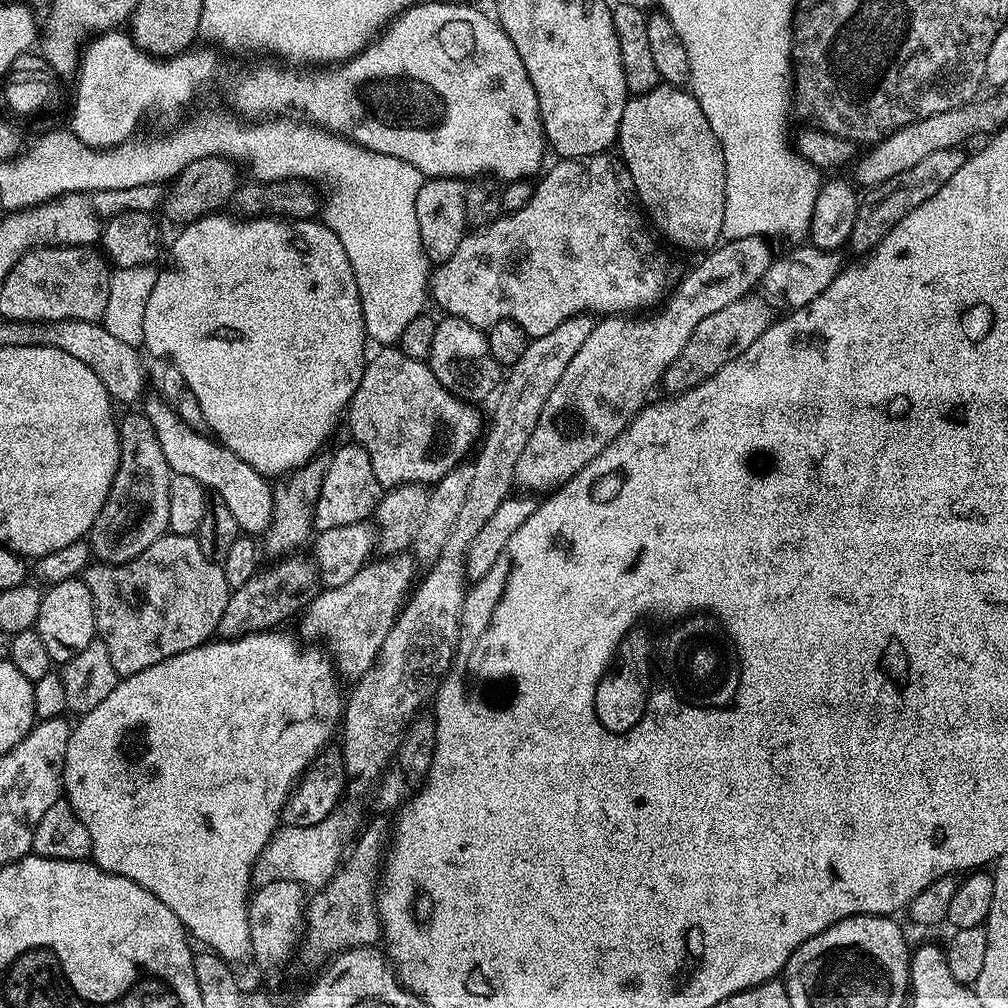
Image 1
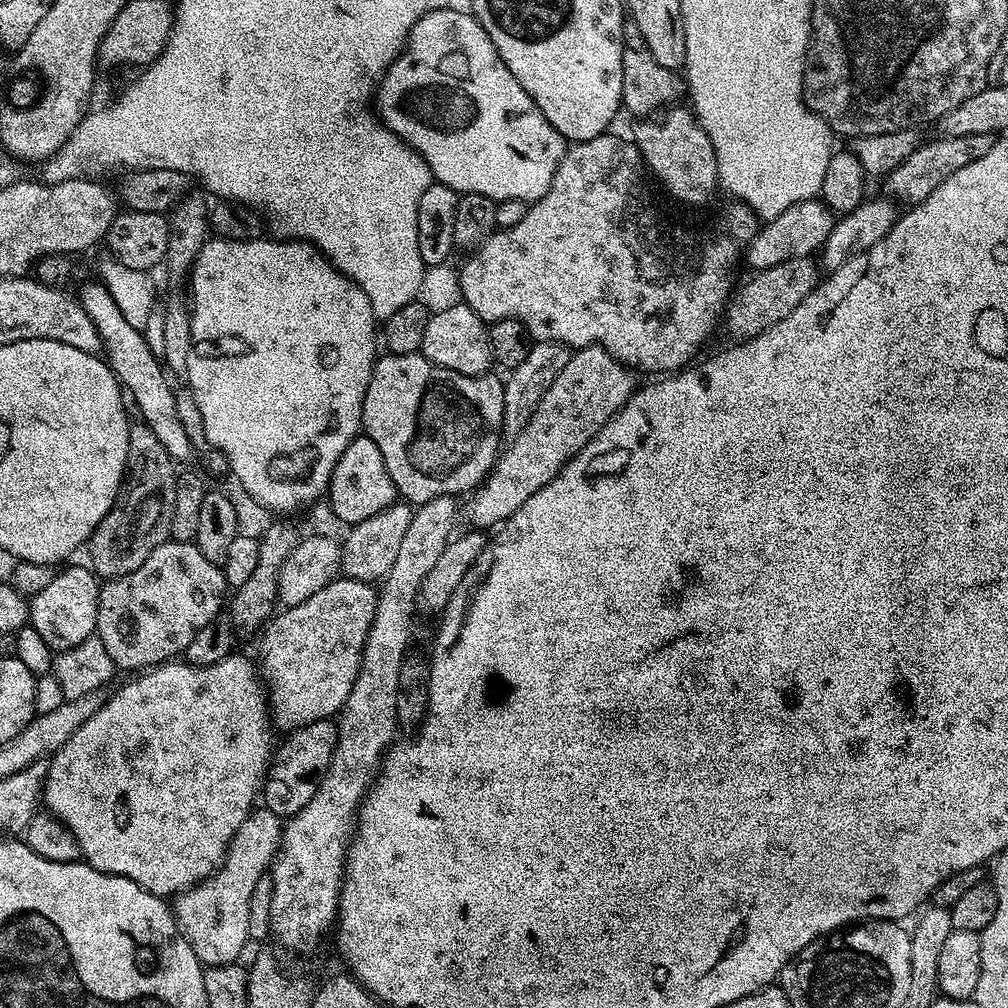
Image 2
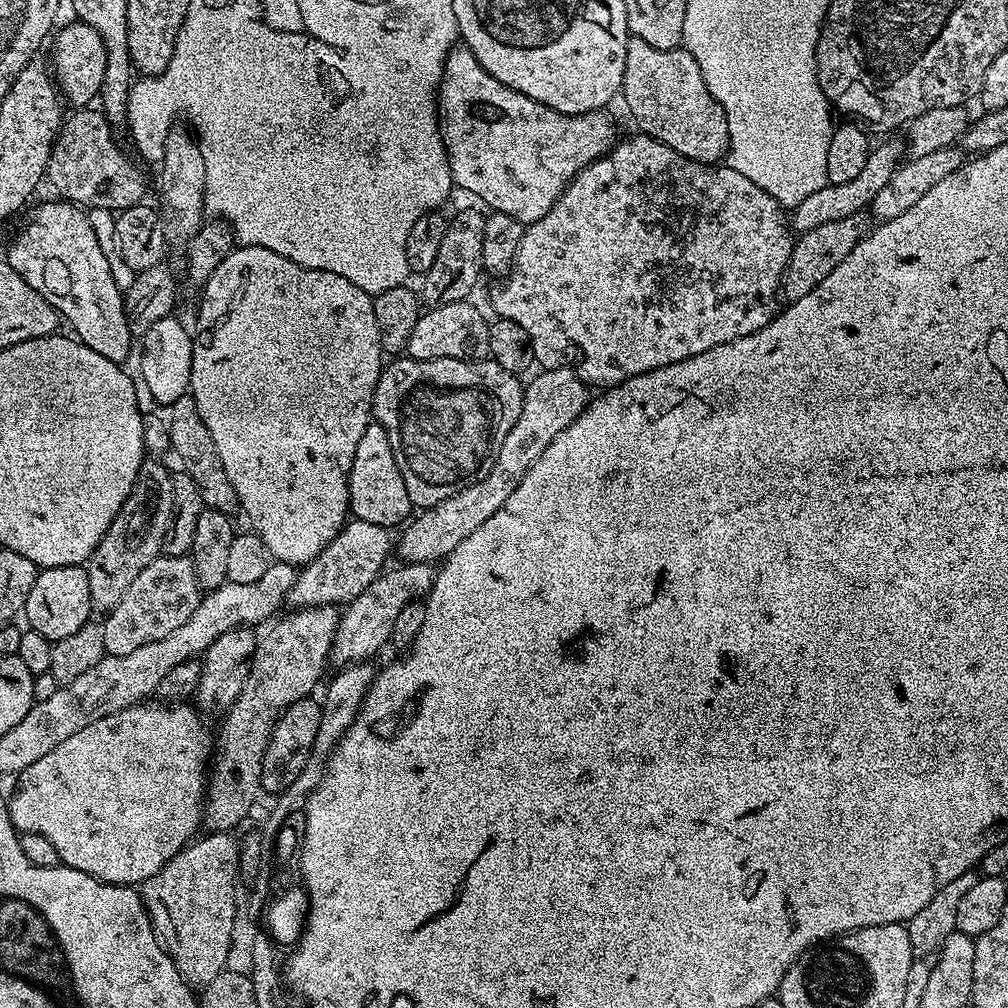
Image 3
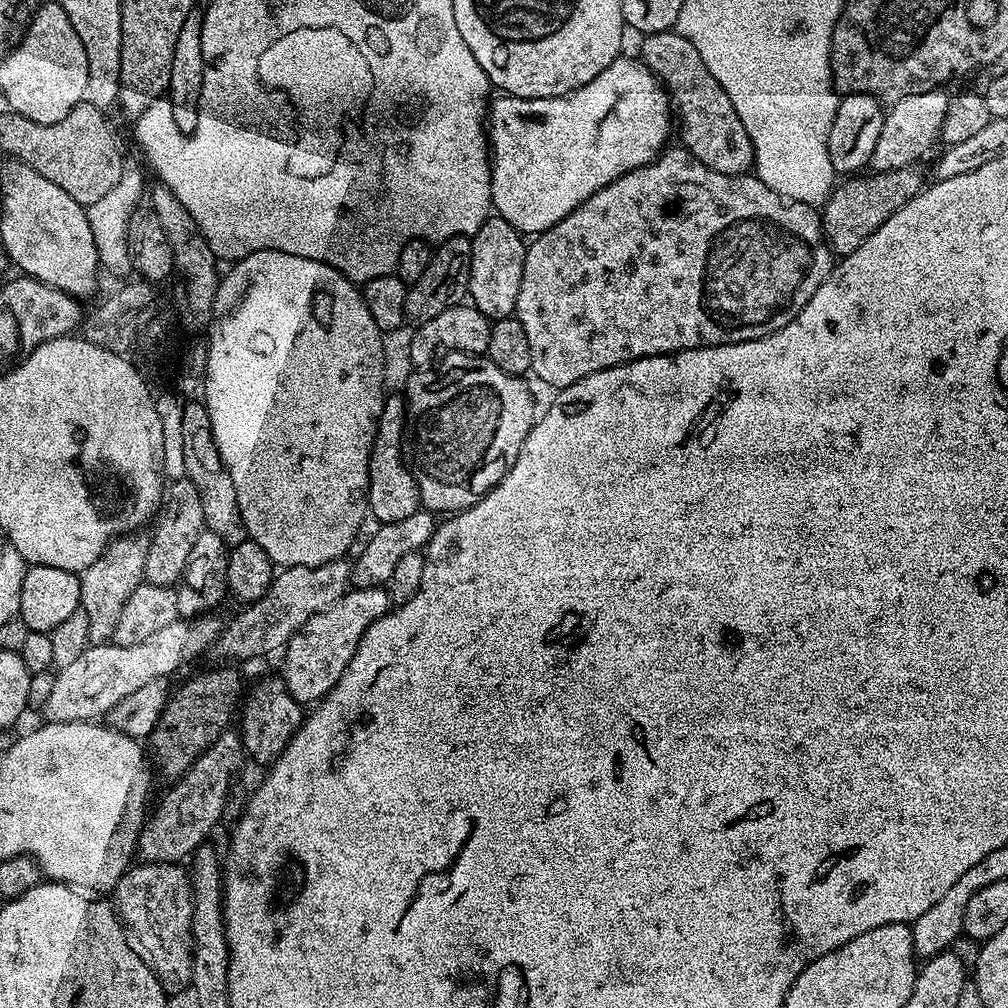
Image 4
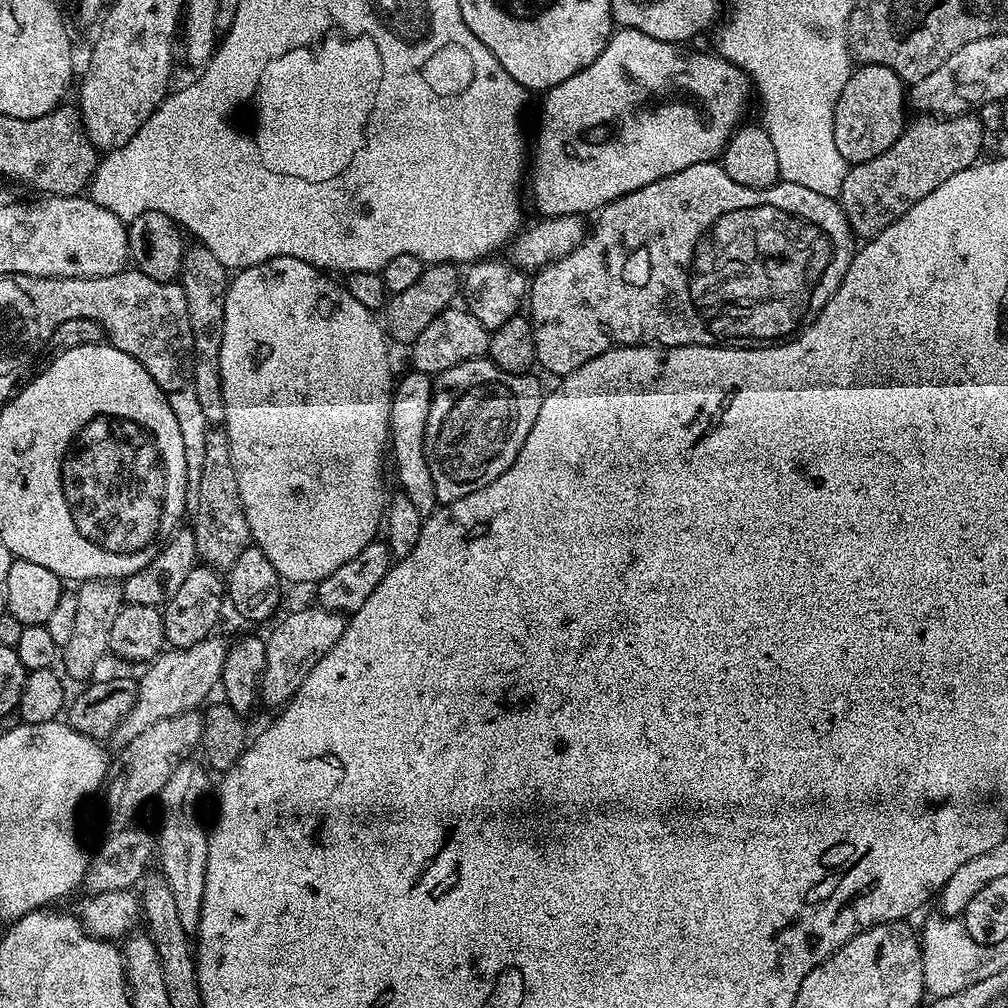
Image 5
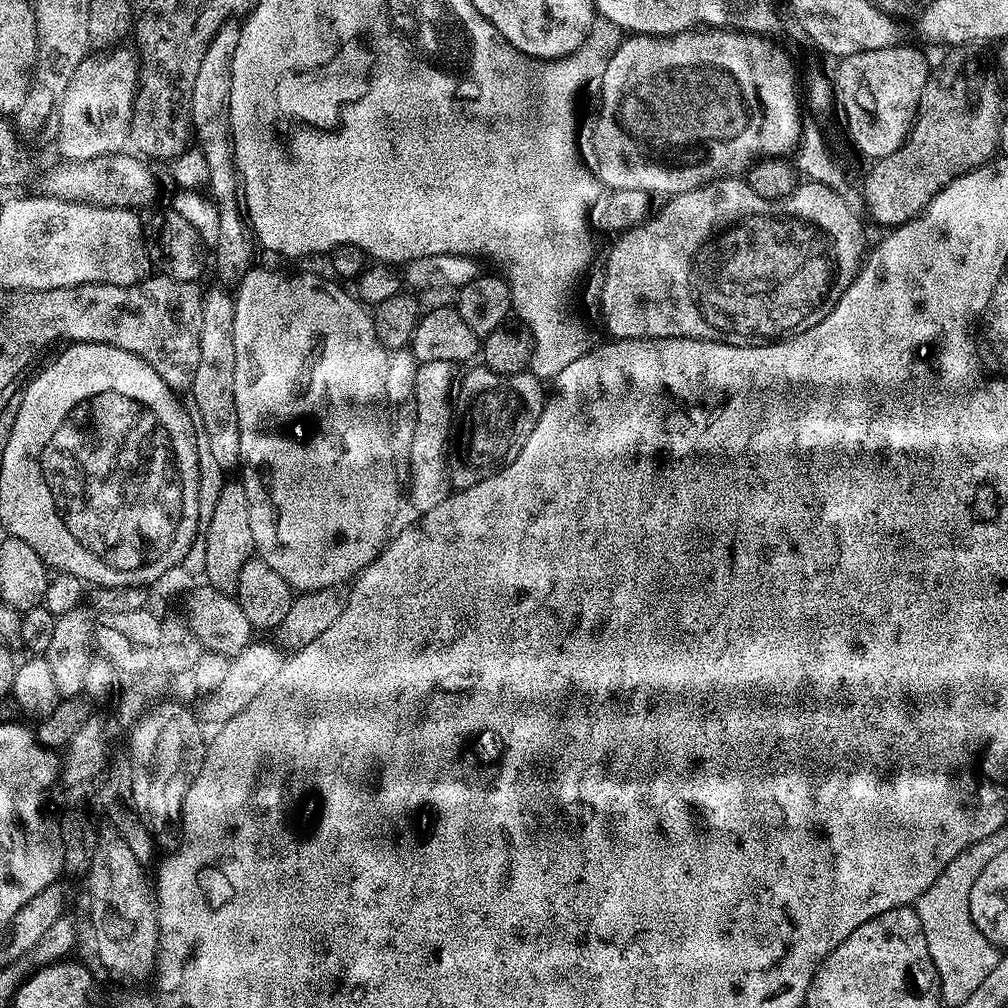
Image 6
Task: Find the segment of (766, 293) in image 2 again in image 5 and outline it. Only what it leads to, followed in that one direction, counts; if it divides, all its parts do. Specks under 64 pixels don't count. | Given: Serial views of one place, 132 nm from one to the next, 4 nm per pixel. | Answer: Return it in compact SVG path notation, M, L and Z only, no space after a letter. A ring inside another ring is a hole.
M926 114L916 119L920 120L914 121L913 124L911 121L900 133L900 137L885 152L878 154L878 158L870 158L861 164L851 165L844 176L838 203L848 220L849 229L864 236L863 238L877 236L882 230L886 230L886 226L902 218L902 214L906 214L910 206L926 198L930 190L938 190L938 186L942 186L946 178L954 178L954 174L966 170L981 157L980 147L984 144L986 131L975 115L963 114L941 118L935 114Z

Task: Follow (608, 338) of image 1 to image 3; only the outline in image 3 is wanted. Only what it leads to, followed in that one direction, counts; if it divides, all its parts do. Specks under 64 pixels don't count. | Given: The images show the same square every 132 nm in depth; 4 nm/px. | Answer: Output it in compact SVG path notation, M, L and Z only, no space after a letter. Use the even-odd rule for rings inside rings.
M880 144L877 148L875 145L869 151L866 166L862 166L861 172L852 181L841 184L827 183L822 190L814 190L810 198L798 202L798 206L790 212L791 227L801 233L814 230L814 226L822 226L825 222L838 222L838 218L850 218L856 212L864 212L871 205L874 194L878 194L878 190L882 190L882 186L890 182L890 174L894 174L894 170L899 168L901 163L902 155L900 156L898 145ZM568 367L537 371L537 376L529 384L523 385L524 397L518 422L510 426L510 434L506 434L506 442L502 442L502 450L487 476L432 508L423 509L403 525L404 533L400 540L398 536L394 544L395 555L400 555L403 563L432 564L443 561L454 550L454 546L458 546L458 542L470 538L470 534L474 534L474 530L478 530L486 518L494 518L494 514L502 510L506 498L518 490L518 482L526 478L530 466L538 462L546 446L550 446L550 442L554 442L554 438L558 438L558 434L562 434L570 422L582 415L590 403L590 388L580 379L575 367Z

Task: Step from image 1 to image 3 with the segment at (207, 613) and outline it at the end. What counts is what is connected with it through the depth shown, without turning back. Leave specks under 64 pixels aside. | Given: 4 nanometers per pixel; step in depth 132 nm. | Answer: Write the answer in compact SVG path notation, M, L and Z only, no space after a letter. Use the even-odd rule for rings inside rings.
M157 556L130 586L126 586L126 594L122 594L103 617L105 653L110 656L130 654L138 650L138 646L146 646L146 642L158 642L158 638L174 634L174 630L198 610L201 595L202 589L188 556Z

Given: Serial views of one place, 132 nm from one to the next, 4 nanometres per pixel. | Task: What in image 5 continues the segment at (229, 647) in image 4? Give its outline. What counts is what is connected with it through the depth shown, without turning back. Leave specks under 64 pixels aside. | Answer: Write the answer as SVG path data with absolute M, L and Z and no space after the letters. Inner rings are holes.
M213 634L189 648L165 650L145 667L148 669L145 670L144 677L139 677L136 704L132 713L128 715L125 723L118 725L116 731L111 733L110 740L113 740L116 746L129 744L133 736L142 734L142 730L154 726L154 722L162 718L199 709L199 704L215 688L217 691L229 649L229 645L223 644L218 637L219 635Z

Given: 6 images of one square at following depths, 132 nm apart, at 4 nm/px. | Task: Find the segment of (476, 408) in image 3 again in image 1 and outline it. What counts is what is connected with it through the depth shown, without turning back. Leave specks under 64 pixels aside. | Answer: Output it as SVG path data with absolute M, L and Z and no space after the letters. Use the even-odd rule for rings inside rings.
M388 346L364 365L364 373L358 382L358 390L346 413L346 424L352 431L351 439L370 454L370 466L374 466L374 478L378 478L381 489L391 490L400 484L431 486L450 474L460 464L465 463L468 451L471 453L472 439L482 432L479 407L469 401L459 400L434 374L423 360L408 358L399 347Z

